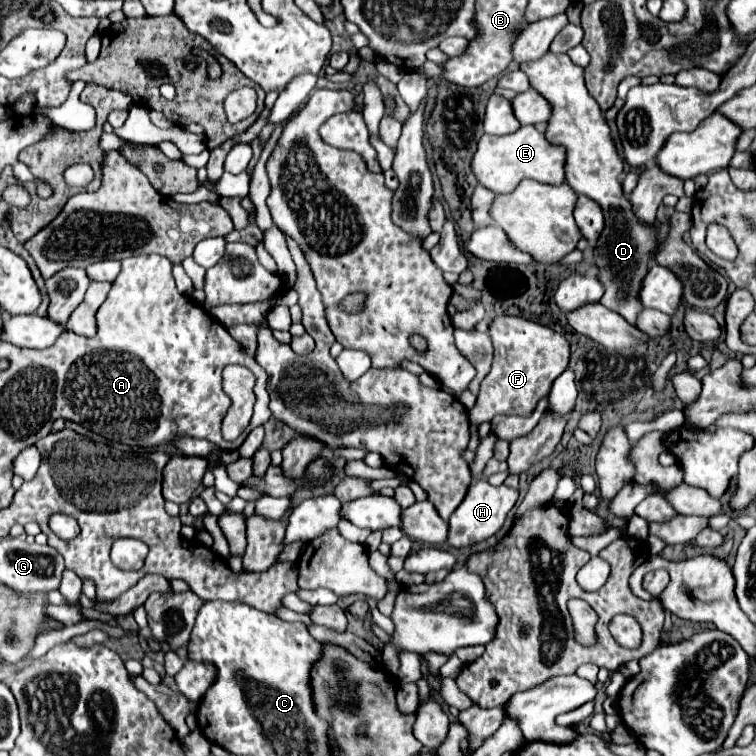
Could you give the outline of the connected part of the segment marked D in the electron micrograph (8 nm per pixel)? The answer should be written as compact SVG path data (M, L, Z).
M547 52L535 62L523 62L519 68L527 74L531 88L535 88L551 104L551 118L547 120L545 138L551 144L565 148L565 174L569 186L577 194L593 198L603 208L605 230L597 248L593 250L595 264L601 270L599 280L607 290L607 300L601 300L601 304L621 314L629 324L635 324L635 318L643 308L641 302L637 302L637 290L641 288L641 278L645 278L647 262L657 248L655 228L637 222L631 212L631 204L621 190L619 174L623 172L623 160L615 150L601 108L585 88L583 68L573 64L567 54L553 52Z

